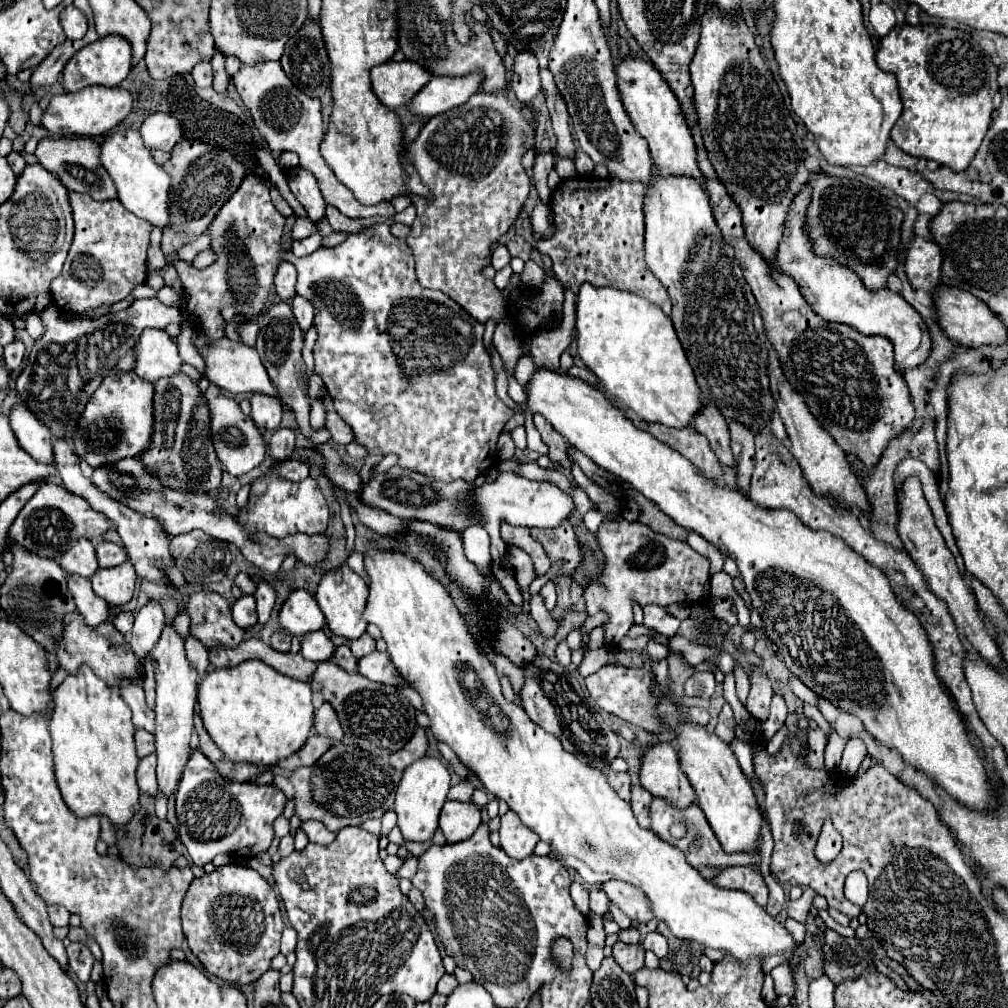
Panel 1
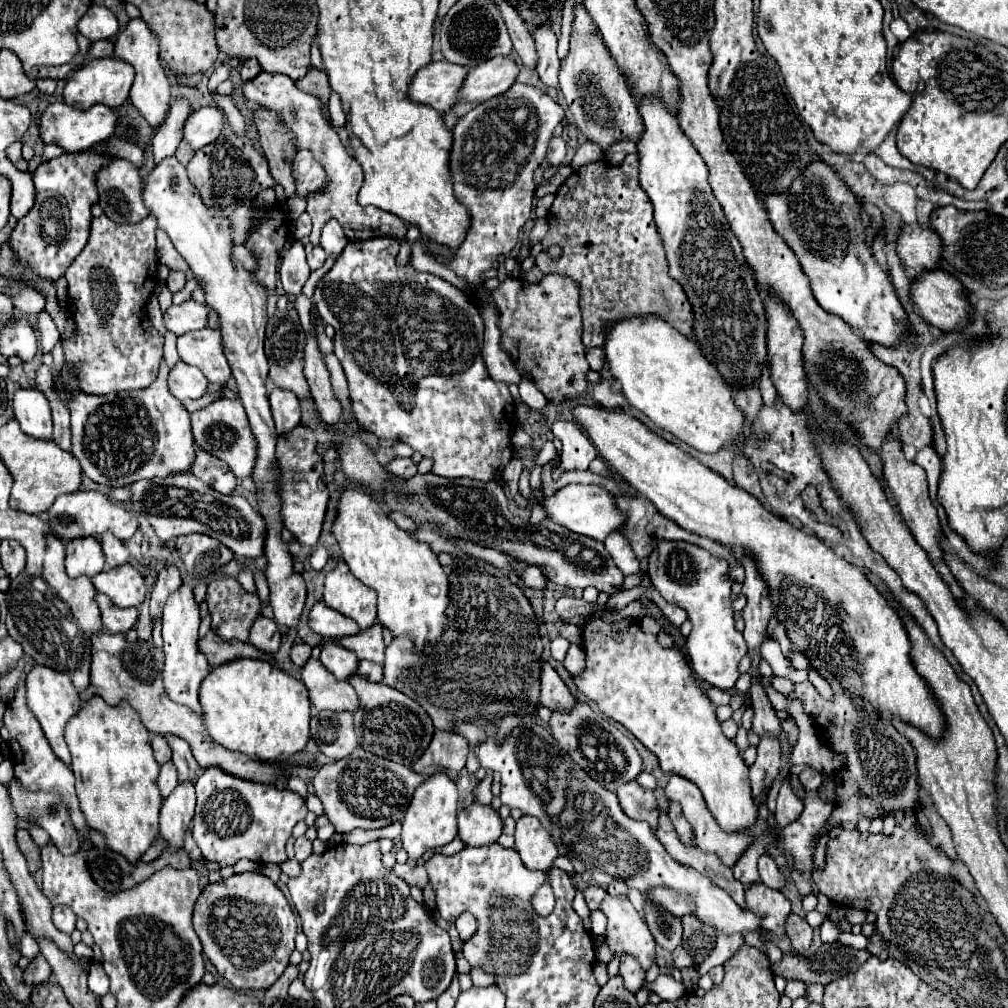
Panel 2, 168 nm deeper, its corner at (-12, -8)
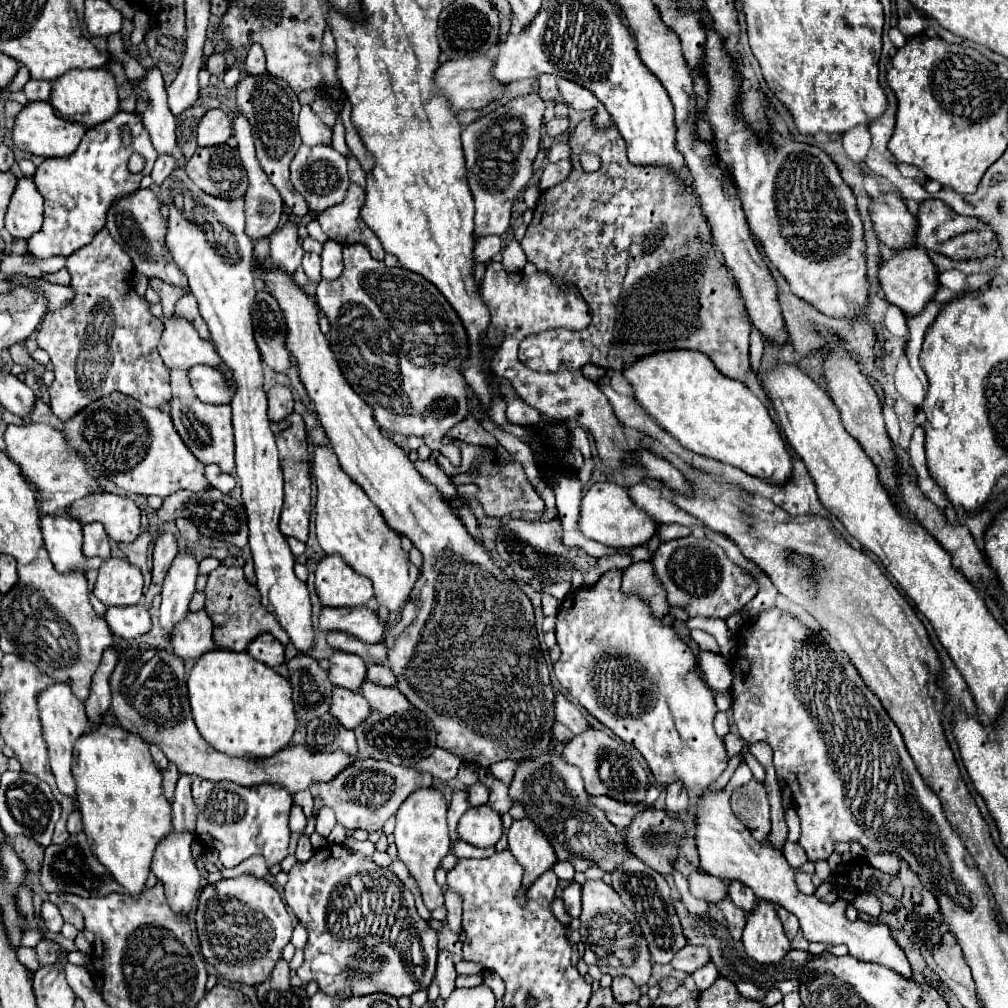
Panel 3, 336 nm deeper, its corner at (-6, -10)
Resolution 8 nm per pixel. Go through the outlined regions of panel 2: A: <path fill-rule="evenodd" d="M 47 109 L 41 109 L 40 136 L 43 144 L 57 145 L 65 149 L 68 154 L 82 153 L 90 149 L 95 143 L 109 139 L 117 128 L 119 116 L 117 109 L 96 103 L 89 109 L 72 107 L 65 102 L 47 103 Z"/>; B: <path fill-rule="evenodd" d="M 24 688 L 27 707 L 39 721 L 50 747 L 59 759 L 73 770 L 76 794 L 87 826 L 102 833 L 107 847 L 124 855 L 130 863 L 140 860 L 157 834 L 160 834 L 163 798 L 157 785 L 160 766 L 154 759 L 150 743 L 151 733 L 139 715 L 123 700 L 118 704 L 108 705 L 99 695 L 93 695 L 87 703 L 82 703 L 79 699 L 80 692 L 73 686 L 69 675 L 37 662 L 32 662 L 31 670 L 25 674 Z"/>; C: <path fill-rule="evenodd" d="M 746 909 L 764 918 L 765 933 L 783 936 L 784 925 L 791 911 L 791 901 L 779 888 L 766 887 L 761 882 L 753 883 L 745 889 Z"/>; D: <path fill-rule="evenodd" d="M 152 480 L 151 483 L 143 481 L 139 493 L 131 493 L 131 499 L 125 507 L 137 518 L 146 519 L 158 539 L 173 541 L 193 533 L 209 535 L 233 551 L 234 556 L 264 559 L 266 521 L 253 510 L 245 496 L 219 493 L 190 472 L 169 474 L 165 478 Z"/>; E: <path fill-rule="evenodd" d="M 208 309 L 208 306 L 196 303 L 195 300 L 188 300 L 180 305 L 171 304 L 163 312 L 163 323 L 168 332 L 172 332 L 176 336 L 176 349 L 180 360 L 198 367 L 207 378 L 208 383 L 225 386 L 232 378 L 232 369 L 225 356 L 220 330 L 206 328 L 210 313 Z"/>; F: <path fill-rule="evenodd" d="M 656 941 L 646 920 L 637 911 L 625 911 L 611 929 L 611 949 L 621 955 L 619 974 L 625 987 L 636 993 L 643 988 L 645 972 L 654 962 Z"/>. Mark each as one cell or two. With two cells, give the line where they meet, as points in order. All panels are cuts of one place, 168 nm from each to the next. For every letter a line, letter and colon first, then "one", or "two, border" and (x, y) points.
A: one
B: two, border (82, 703), (66, 721), (63, 730), (64, 741), (70, 754), (70, 765)
C: one
D: one
E: two, border (205, 328), (189, 330), (176, 336)
F: two, border (620, 954), (629, 953), (645, 970)

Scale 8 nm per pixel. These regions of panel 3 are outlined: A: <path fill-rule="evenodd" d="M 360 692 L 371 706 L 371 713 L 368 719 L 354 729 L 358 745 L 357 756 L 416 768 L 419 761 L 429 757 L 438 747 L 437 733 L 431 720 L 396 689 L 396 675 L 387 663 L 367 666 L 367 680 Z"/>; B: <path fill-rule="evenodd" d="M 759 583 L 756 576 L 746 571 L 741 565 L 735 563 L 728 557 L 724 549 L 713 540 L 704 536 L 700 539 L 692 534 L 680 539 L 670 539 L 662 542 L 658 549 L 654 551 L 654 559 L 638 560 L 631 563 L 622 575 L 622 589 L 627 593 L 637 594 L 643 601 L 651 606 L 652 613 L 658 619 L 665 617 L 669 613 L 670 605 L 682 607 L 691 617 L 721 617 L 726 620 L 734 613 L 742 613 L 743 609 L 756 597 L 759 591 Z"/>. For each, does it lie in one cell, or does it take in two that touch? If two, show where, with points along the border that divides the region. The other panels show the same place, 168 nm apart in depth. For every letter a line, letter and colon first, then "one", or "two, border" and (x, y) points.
A: two, border (367, 680), (377, 684), (395, 686)
B: two, border (651, 561), (651, 567), (662, 585), (667, 601), (670, 604)

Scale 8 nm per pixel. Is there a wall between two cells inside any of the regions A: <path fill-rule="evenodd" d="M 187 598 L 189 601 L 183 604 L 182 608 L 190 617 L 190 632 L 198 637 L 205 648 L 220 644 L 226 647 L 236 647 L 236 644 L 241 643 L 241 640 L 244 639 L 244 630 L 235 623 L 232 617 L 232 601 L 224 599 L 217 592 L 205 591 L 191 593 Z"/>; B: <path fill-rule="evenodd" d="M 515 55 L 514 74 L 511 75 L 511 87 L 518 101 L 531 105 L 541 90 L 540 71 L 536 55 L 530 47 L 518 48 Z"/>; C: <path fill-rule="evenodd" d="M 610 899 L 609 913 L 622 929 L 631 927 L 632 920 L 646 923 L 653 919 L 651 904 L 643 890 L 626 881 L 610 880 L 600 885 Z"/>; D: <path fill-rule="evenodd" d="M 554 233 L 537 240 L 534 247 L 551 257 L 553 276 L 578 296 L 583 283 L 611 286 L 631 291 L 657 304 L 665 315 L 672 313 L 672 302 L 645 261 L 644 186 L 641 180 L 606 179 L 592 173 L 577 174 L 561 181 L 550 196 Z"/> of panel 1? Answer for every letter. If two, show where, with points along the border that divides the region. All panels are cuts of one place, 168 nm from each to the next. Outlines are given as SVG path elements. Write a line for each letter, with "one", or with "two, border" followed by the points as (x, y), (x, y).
A: one
B: one
C: two, border (610, 900), (620, 909), (631, 920)
D: one

